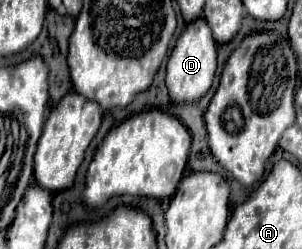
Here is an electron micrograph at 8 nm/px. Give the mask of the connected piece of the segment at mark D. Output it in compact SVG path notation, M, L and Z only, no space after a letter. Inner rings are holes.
M202 19L188 23L174 51L170 53L170 59L166 65L166 87L170 93L170 101L186 105L202 99L212 87L214 73L216 73L216 45L214 45L214 39L210 37L210 27Z

